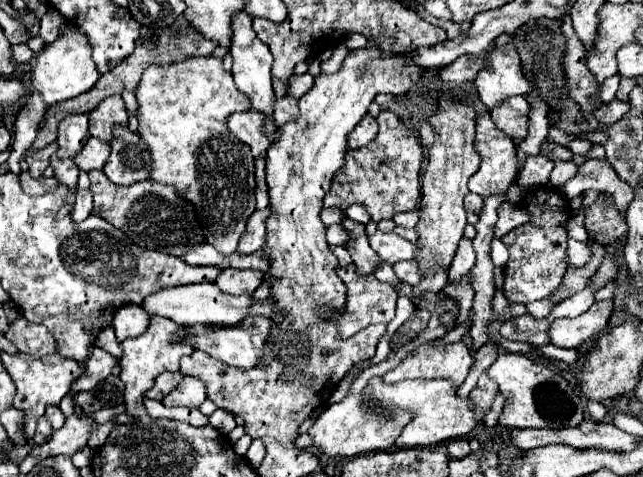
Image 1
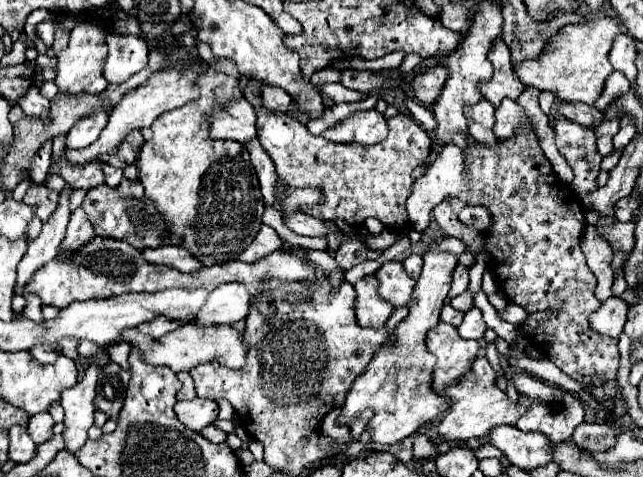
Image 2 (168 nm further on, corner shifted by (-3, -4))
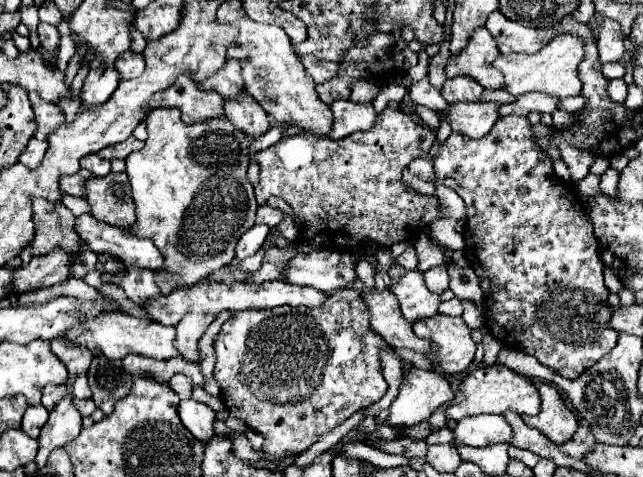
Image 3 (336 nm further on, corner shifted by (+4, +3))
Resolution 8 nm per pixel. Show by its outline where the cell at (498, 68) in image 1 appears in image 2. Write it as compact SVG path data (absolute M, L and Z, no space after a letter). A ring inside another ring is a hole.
M496 39L494 49L490 49L490 63L494 65L494 75L486 83L482 83L482 93L494 107L498 107L504 97L516 99L524 91L524 85L512 71L510 49L502 39Z

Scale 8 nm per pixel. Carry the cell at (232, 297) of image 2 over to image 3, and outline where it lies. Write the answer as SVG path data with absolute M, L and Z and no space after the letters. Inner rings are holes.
M201 312L201 314L187 314L177 324L177 344L183 352L183 358L189 362L199 362L199 338L205 334L207 326L217 318L217 314Z

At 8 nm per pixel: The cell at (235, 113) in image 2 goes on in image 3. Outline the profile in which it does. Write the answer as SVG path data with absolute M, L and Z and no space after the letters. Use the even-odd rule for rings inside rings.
M179 76L171 88L155 94L155 100L151 100L151 110L159 106L179 108L185 124L207 122L225 116L223 98L215 92L203 92L197 84L191 84L187 76Z

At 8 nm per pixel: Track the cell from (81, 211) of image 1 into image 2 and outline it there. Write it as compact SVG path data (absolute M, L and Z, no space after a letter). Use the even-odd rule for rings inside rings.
M78 207L72 217L70 217L70 223L68 223L68 229L66 229L66 237L62 241L62 247L60 247L60 253L58 253L58 259L70 259L74 255L74 251L78 251L80 247L84 247L86 243L90 243L92 239L96 237L90 221L86 219L84 211Z

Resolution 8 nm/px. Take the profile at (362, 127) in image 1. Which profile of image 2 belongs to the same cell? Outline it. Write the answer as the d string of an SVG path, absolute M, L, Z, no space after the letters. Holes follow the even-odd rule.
M376 109L356 111L322 133L322 137L334 143L364 143L364 145L380 143L386 139L386 135L388 135L386 119Z

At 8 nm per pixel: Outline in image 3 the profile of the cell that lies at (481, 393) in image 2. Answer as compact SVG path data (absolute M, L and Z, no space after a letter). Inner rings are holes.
M503 364L493 366L479 366L471 374L465 376L465 380L459 384L459 390L463 392L465 400L449 406L445 410L449 420L461 420L465 416L479 416L479 414L505 414L505 412L517 412L517 414L535 414L539 412L539 394L533 386L533 382L513 370L509 370Z

